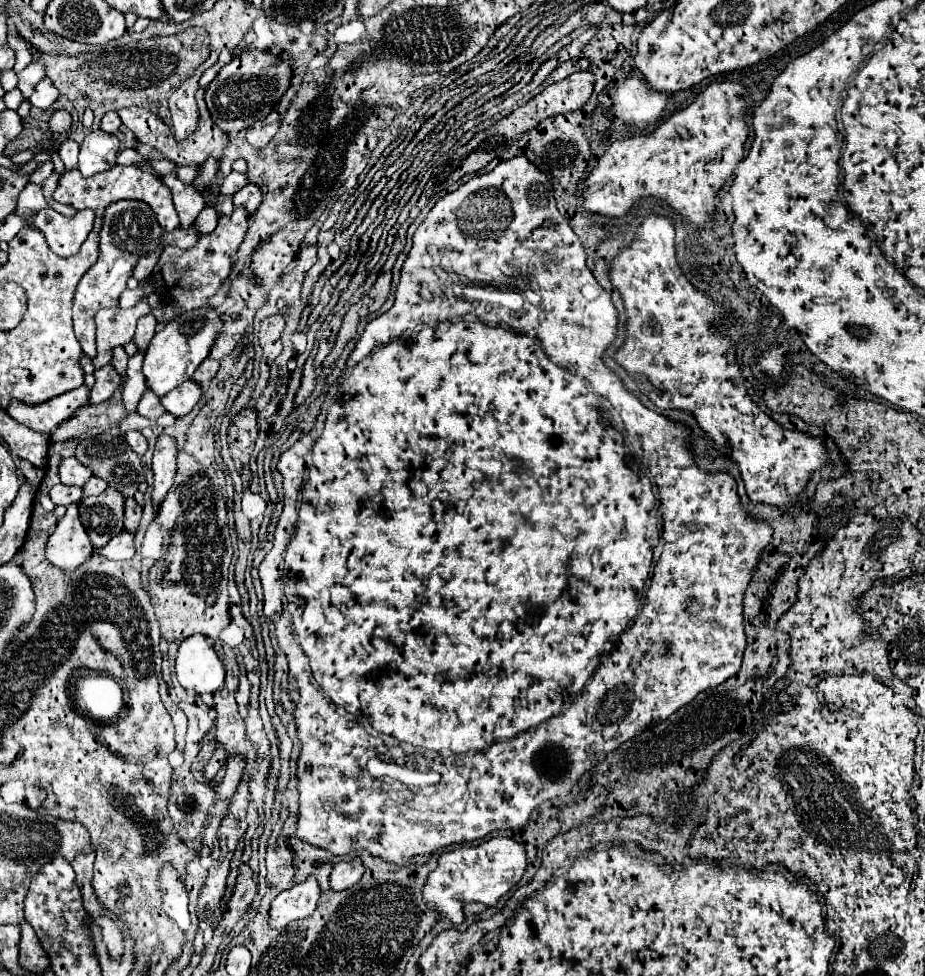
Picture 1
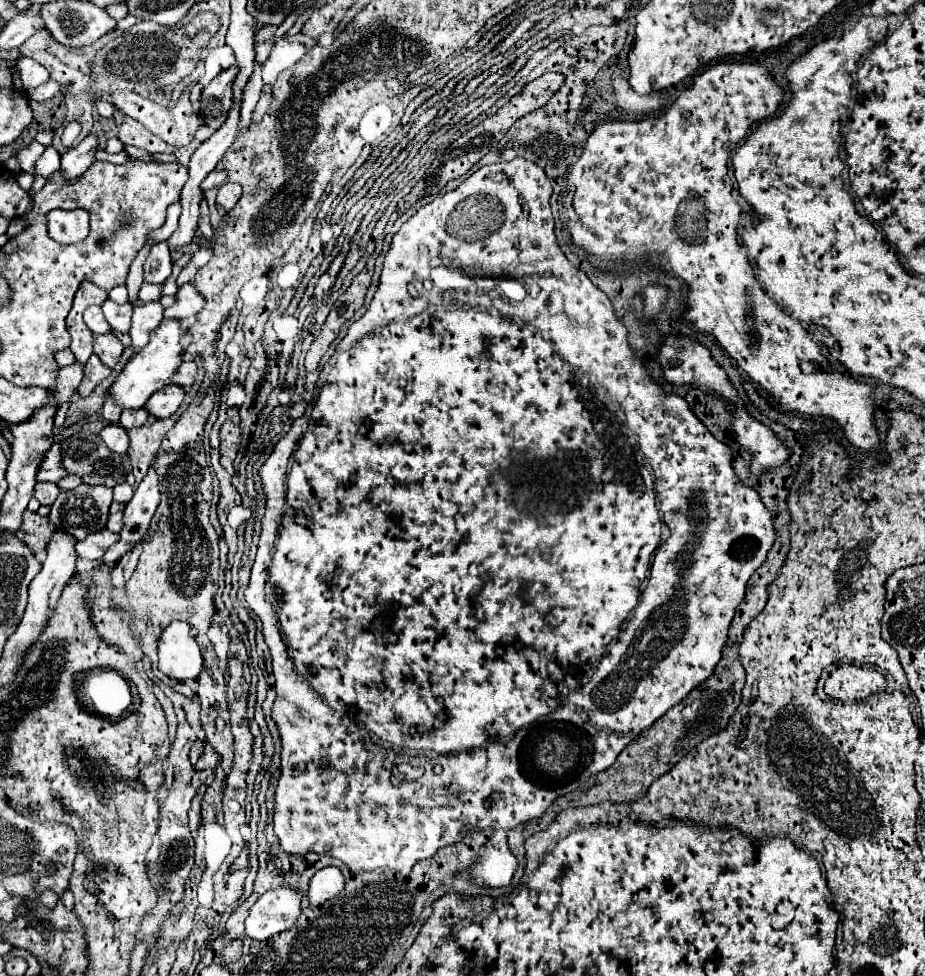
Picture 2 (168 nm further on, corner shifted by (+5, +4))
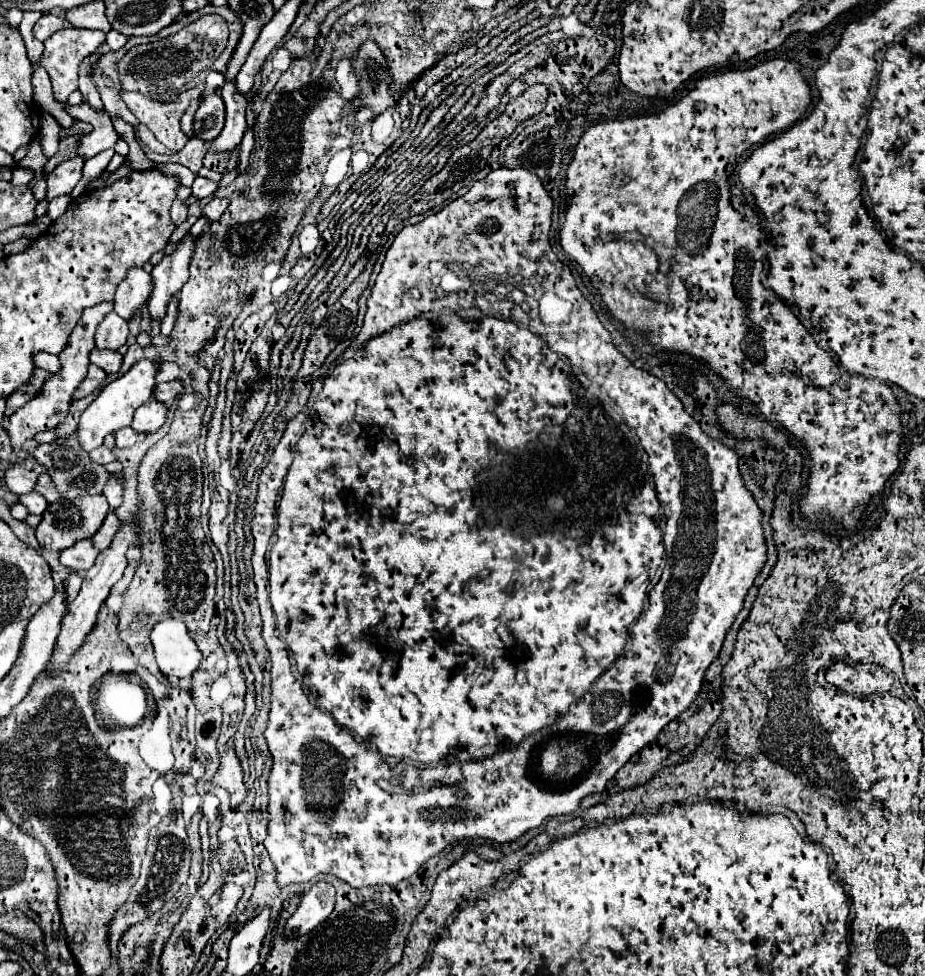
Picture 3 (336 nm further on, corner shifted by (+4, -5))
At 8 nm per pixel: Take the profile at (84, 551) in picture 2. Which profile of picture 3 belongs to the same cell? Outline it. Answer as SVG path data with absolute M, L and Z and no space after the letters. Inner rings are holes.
M90 540L76 542L74 546L60 552L60 564L74 570L74 572L86 572L98 556L98 550Z

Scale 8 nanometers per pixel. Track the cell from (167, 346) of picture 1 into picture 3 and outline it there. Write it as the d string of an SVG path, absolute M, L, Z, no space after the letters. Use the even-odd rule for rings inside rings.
M140 360L124 376L120 376L118 380L110 382L108 386L104 386L100 390L96 400L82 412L82 416L78 420L76 438L78 438L80 446L82 446L82 450L90 452L90 450L102 446L102 440L108 434L112 434L112 432L116 432L120 428L130 426L136 408L146 404L152 398L152 394L154 394L154 376L156 376L156 372L158 372L158 364L156 362Z

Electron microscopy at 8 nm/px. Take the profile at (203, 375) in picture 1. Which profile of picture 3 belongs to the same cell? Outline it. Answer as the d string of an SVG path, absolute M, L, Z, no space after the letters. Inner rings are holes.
M178 380L154 386L154 398L162 404L172 404L174 398L178 398L180 394L182 394L182 384Z

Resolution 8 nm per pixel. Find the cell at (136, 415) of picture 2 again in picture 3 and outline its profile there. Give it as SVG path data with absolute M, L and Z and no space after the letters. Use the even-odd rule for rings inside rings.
M130 426L118 430L118 432L114 434L114 438L116 438L116 448L128 448L128 446L132 446L132 444L136 442L136 436L138 436L138 432L136 432L136 430L130 430Z

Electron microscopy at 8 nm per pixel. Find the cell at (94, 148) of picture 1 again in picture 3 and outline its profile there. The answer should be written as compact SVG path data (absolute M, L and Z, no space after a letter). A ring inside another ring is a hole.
M72 158L72 160L66 160L62 164L58 164L54 168L54 172L50 172L46 176L46 198L44 200L52 200L56 196L62 196L62 194L70 194L72 188L78 184L80 176L82 176L82 166L84 166L84 160L82 158Z

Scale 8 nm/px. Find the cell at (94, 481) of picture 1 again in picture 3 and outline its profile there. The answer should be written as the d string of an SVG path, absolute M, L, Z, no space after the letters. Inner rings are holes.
M42 474L42 478L38 478L38 486L34 486L34 490L38 494L42 494L48 502L56 502L60 498L60 494L56 492L56 488L54 488L54 484L52 484L48 474Z

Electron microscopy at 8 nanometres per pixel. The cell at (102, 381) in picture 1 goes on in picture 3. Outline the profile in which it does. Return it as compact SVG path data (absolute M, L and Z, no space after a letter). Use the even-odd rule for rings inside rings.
M90 364L90 366L88 366L88 374L86 374L86 378L82 380L82 384L78 384L78 388L74 390L72 398L74 398L74 400L80 400L80 398L88 396L90 392L94 392L96 388L102 386L104 378L106 378L106 372L104 372L100 366Z

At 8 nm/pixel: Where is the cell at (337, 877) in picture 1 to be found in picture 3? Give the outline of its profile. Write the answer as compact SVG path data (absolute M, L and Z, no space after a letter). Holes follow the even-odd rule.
M328 882L314 884L304 896L296 912L288 918L286 926L296 926L300 934L306 934L314 930L318 924L322 924L328 914L334 910L334 886Z

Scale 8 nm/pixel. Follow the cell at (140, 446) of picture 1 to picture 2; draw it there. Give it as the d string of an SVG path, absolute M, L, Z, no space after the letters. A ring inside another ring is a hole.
M107 425L107 427L103 427L103 431L99 433L99 437L115 453L127 453L127 449L129 449L129 435L119 425Z

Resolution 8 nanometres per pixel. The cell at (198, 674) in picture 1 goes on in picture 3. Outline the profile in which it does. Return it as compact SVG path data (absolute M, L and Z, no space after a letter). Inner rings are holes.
M166 618L150 630L150 642L160 672L164 676L190 678L200 664L200 650L188 636L184 622Z

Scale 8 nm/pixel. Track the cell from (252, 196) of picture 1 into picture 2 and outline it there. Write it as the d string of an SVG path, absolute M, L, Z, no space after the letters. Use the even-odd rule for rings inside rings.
M225 183L219 187L219 193L217 193L217 203L223 207L223 209L233 209L233 205L237 205L241 197L241 185L237 183Z

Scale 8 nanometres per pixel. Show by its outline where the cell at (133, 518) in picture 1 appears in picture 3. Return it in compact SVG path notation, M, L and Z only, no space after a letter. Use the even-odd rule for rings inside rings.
M108 512L108 516L104 518L104 522L102 522L102 526L100 526L100 530L98 530L98 534L94 534L94 538L90 538L90 540L94 542L94 546L96 546L98 550L106 550L106 548L110 546L112 538L114 538L114 534L118 532L118 528L120 528L120 520L116 518L114 512Z

